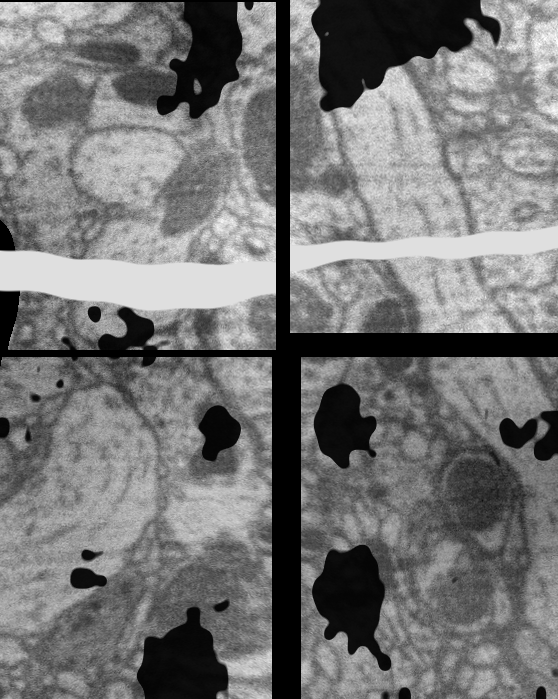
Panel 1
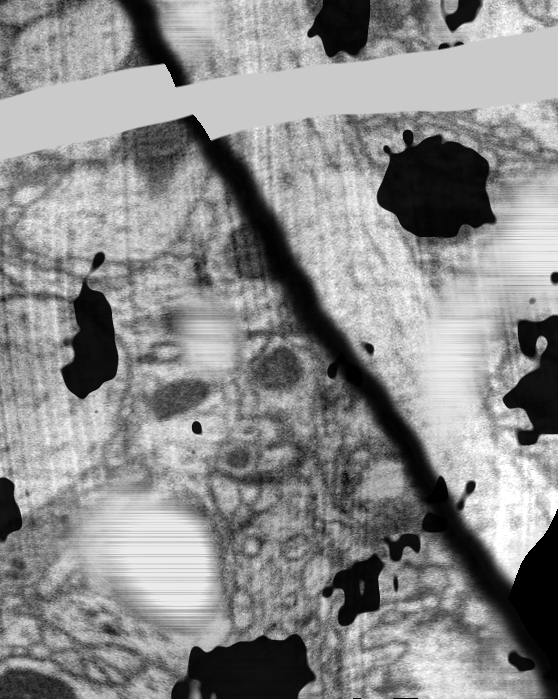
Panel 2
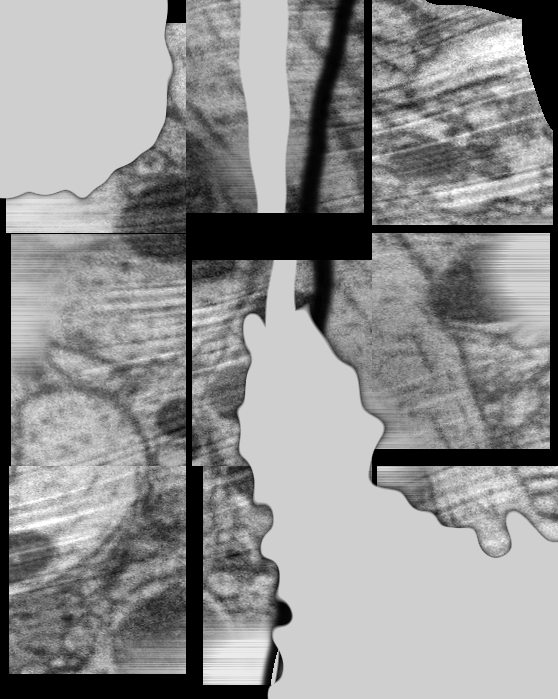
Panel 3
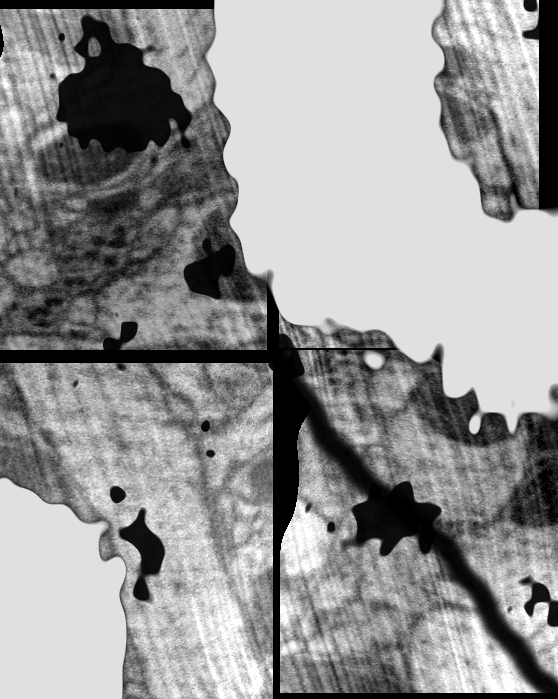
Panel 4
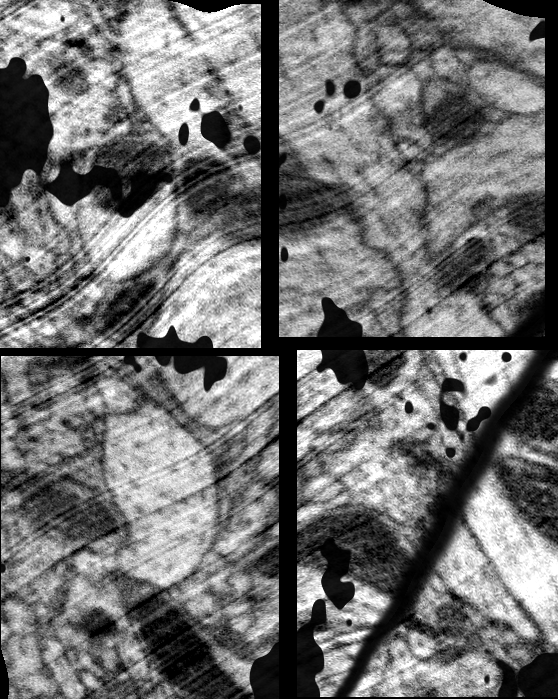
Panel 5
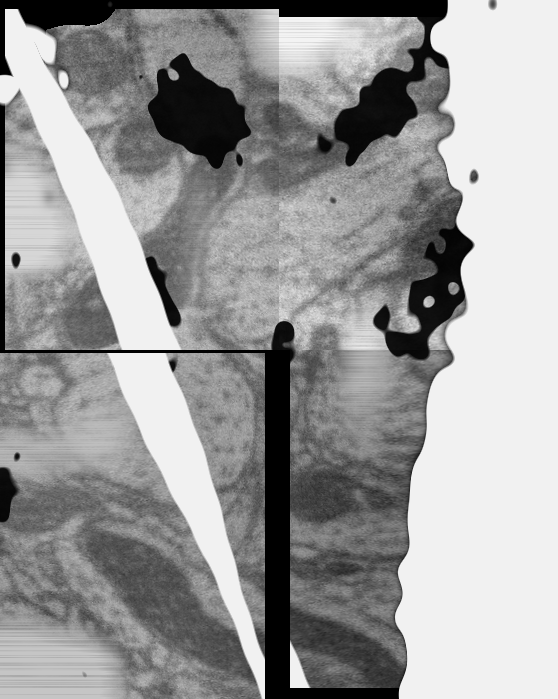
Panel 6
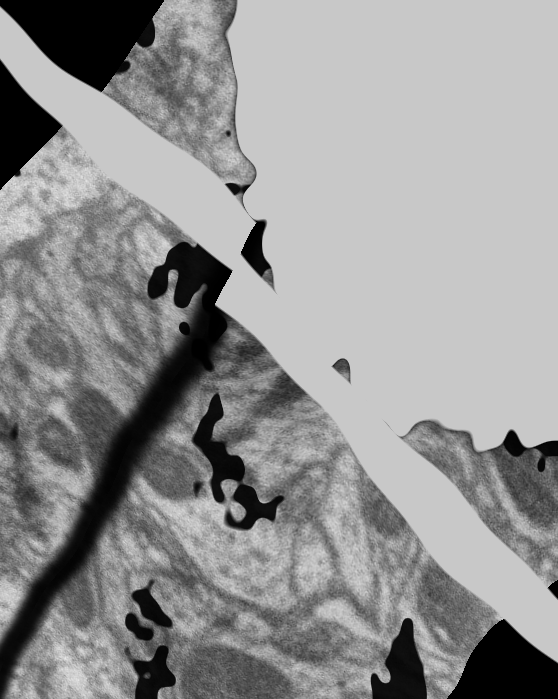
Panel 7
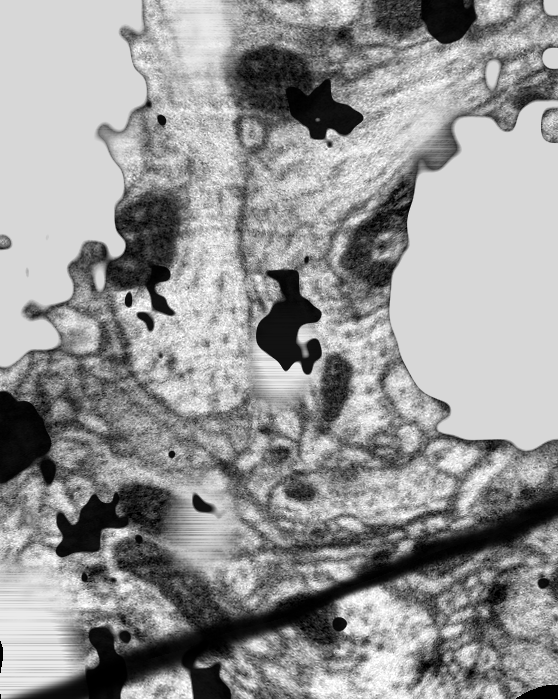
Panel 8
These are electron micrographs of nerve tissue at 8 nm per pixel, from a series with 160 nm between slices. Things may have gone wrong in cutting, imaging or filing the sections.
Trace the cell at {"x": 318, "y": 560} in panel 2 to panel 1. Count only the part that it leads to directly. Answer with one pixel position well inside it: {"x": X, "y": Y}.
{"x": 404, "y": 675}

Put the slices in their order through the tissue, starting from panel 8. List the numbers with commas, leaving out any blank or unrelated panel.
8, 7, 6, 5, 4, 3, 2, 1

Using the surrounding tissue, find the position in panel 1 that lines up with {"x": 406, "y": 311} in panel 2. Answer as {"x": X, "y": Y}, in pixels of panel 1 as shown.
{"x": 502, "y": 366}

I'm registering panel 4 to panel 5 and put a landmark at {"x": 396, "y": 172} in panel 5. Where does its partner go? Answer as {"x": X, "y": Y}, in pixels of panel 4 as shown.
{"x": 153, "y": 431}

